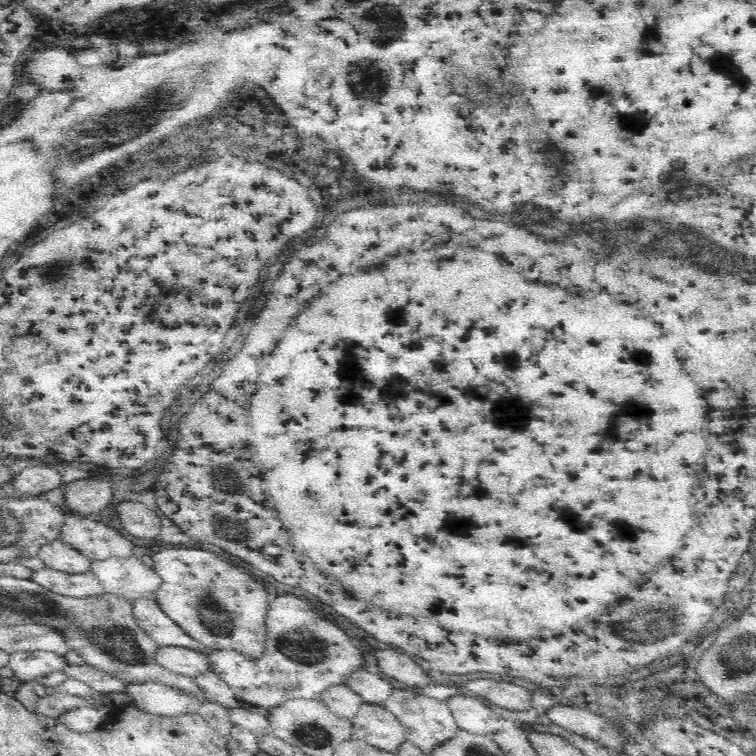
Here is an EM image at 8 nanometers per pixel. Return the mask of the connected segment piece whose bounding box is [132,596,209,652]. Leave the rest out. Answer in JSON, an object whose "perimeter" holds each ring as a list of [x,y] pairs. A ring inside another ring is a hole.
{"perimeter":[[[142,597],[133,602],[133,618],[141,623],[142,629],[156,639],[157,646],[179,646],[202,652],[209,652],[204,643],[188,635],[161,608],[156,600]]]}

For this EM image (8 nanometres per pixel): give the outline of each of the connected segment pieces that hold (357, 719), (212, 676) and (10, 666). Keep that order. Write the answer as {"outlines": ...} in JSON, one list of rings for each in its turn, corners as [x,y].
{"outlines":[[[[362,704],[351,721],[354,729],[352,739],[370,745],[371,750],[396,752],[406,740],[404,724],[384,704]]],[[[208,672],[198,677],[193,678],[194,682],[200,686],[202,692],[206,694],[208,700],[214,701],[225,708],[230,710],[248,710],[248,711],[258,711],[259,709],[253,704],[247,704],[246,702],[238,699],[236,693],[232,691],[232,687],[218,677],[214,672]]],[[[16,651],[9,654],[4,680],[8,686],[20,691],[22,682],[31,682],[34,677],[47,676],[53,671],[63,671],[65,655],[36,651]]]]}

